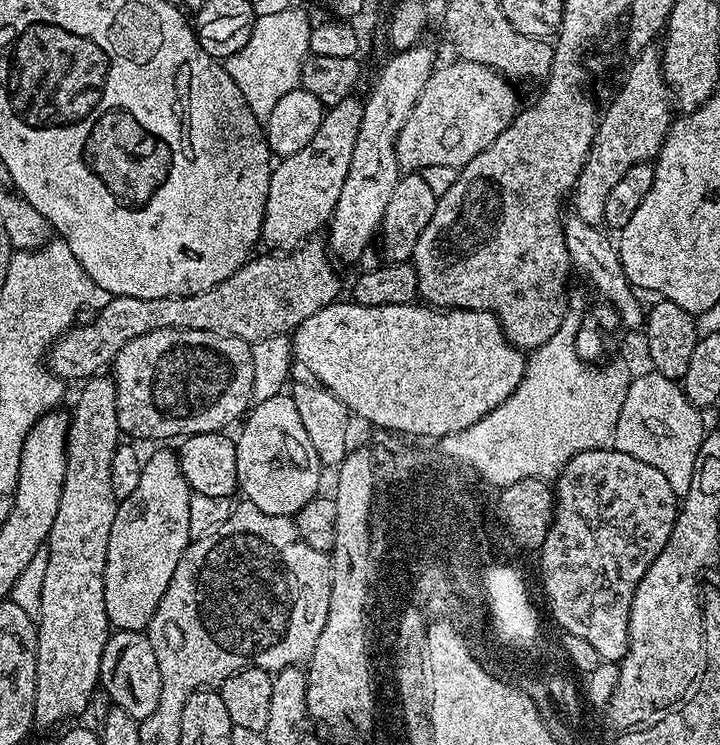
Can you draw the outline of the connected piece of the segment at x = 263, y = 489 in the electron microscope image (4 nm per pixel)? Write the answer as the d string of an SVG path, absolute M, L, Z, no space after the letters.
M281 394L266 398L249 411L240 436L235 437L238 454L238 488L247 503L258 506L262 514L295 517L306 502L310 502L321 491L320 458L298 418L298 406L294 406L291 395Z

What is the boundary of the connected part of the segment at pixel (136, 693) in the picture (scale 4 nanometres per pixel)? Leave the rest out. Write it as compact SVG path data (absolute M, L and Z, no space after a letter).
M116 630L109 635L106 650L102 650L100 688L112 699L115 707L126 711L136 721L154 714L162 694L162 674L158 674L158 658L154 658L154 646L150 646L144 632Z

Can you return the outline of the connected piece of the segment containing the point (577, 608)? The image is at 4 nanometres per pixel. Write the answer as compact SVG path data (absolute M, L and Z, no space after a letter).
M614 446L595 448L582 454L576 454L560 469L555 480L552 525L542 542L542 546L538 549L540 584L544 587L544 596L548 599L548 608L552 611L557 626L562 628L561 630L565 633L578 635L583 641L590 642L591 646L594 646L594 649L600 655L601 661L619 662L624 659L628 652L628 627L630 626L630 608L634 602L634 594L638 590L638 584L642 582L646 570L650 570L654 560L662 554L662 550L674 530L678 511L678 497L674 494L674 490L670 490L670 482L666 482L666 477L659 470L654 470L654 466L646 466L646 462L641 462L638 458L630 458L630 454L622 454Z

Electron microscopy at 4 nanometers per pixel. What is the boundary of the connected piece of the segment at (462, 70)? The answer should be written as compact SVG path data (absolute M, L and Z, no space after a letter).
M453 59L453 64L445 68L437 67L433 71L430 82L426 82L426 90L422 90L422 98L410 110L410 118L406 118L406 126L398 134L396 153L401 169L422 170L426 166L450 166L457 170L469 164L475 156L482 154L510 126L510 122L516 116L518 103L516 104L516 92L513 81L507 76L482 66L478 62Z

